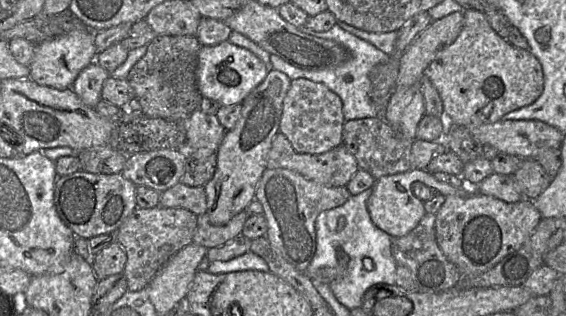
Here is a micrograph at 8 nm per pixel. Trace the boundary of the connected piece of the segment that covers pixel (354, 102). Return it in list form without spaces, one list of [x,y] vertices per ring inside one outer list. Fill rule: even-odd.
[[[336,24],[328,31],[315,31],[315,33],[310,33],[310,35],[319,38],[332,40],[346,49],[348,53],[347,59],[339,65],[320,70],[303,69],[289,64],[274,54],[270,54],[270,64],[273,69],[283,72],[291,80],[303,78],[316,83],[322,83],[336,93],[343,104],[343,115],[345,121],[379,117],[379,109],[370,98],[371,72],[378,64],[386,62],[390,56],[373,46],[371,43],[350,33],[341,32],[340,30],[341,27]]]

